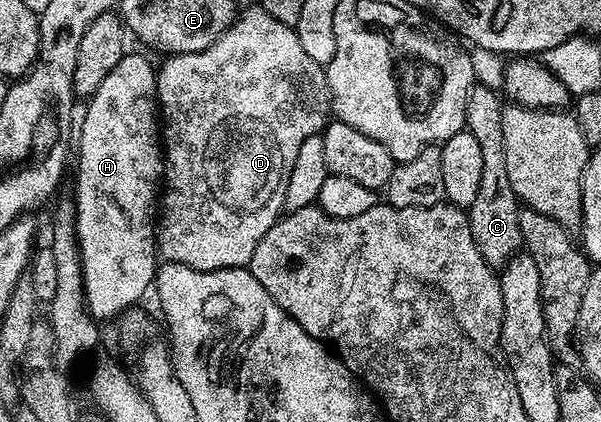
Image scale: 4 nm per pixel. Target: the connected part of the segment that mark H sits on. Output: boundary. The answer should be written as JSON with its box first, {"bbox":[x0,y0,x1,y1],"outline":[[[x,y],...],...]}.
{"bbox":[72,52,164,320],"outline":[[[131,52],[123,53],[120,64],[116,64],[116,68],[112,68],[112,72],[108,72],[108,76],[104,76],[104,84],[100,84],[100,88],[97,92],[85,103],[86,106],[86,115],[82,118],[82,131],[77,131],[76,134],[76,150],[78,146],[78,175],[74,178],[74,194],[72,193],[72,201],[74,203],[74,231],[78,237],[78,257],[82,260],[82,289],[84,291],[84,297],[88,307],[88,313],[91,318],[95,320],[103,320],[102,318],[111,318],[111,320],[117,319],[121,315],[122,311],[131,307],[133,304],[138,304],[142,297],[146,294],[146,289],[151,289],[154,275],[156,273],[156,226],[152,221],[152,214],[150,218],[150,205],[155,205],[156,195],[160,190],[160,175],[164,170],[164,150],[160,145],[160,107],[156,101],[156,95],[158,92],[158,75],[156,73],[155,63],[150,63],[148,59],[145,58],[142,54],[130,54]]]}

